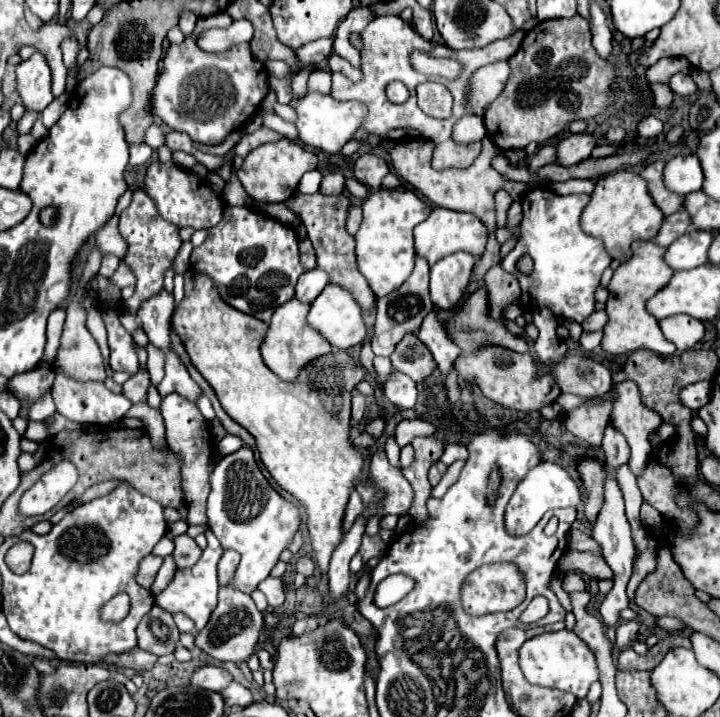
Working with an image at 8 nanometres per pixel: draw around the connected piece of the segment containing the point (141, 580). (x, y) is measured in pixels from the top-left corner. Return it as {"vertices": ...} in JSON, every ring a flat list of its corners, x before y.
{"vertices":[[155,554,145,556,145,558,141,560,141,564,139,564,139,572,137,572,137,576,135,576,137,584,143,586,143,588,150,589,153,580,155,580,157,570,161,568,161,562,163,562,161,556,155,556]]}

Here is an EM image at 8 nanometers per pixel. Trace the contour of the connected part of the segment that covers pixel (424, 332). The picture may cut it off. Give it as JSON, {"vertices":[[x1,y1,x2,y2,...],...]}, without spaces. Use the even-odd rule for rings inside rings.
{"vertices":[[435,312,425,316,425,320,423,320,421,328,419,328,419,340,431,350,431,354,433,354,433,358,437,362,437,368,441,370,443,380,445,380,447,374,451,372,457,356,461,354,461,350,449,340,445,326,437,318]]}

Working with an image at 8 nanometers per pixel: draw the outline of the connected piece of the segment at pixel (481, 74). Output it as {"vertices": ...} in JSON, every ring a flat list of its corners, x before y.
{"vertices":[[499,60,499,62,487,64,473,74,473,78,469,82,469,88,471,88,469,106,473,108,473,112,477,116,483,116,487,104,493,102,503,92,509,76,511,76,509,60]]}

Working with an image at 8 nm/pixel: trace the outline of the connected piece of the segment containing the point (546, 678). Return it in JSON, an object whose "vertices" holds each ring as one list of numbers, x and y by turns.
{"vertices":[[571,630,547,632,547,634,541,634,541,636,535,636,527,642,523,642,523,646,519,648,519,666,521,666,527,682,531,682,535,686,543,686,543,688,571,692,571,694,575,694,577,700,587,696,593,682,601,680,601,672,595,662,595,654]]}

